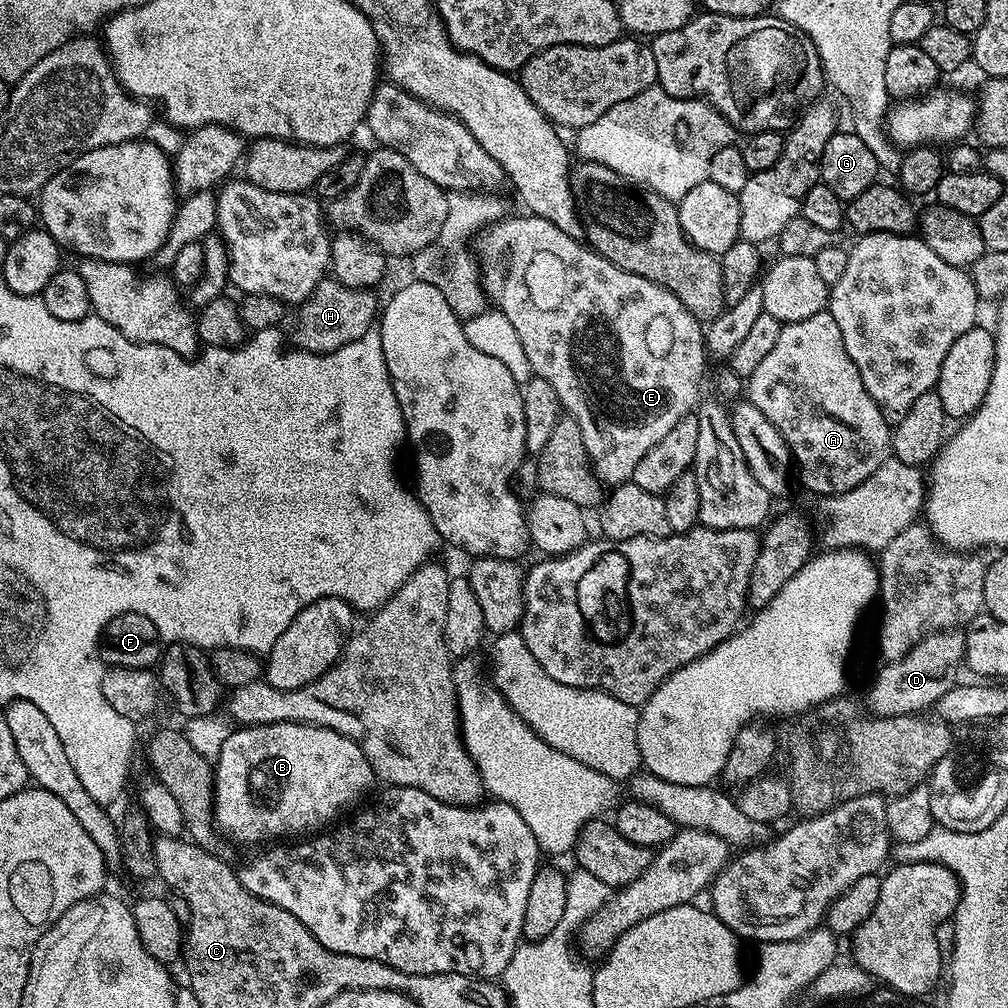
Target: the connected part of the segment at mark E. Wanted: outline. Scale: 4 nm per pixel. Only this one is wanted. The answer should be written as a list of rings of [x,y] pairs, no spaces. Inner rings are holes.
[[[531,214],[523,215],[509,215],[505,219],[497,220],[495,224],[489,224],[475,237],[474,252],[476,244],[475,255],[478,257],[478,268],[482,273],[482,283],[487,299],[491,303],[492,300],[496,303],[493,304],[495,311],[506,314],[506,318],[510,318],[514,330],[518,330],[518,338],[522,346],[526,349],[526,358],[530,358],[533,373],[546,378],[546,382],[554,386],[554,394],[558,394],[561,409],[578,422],[582,442],[586,446],[588,462],[592,466],[592,471],[600,479],[600,483],[605,486],[627,484],[634,474],[634,466],[642,462],[646,450],[650,450],[650,446],[658,446],[663,436],[677,424],[678,418],[689,415],[701,403],[700,383],[704,380],[704,360],[706,361],[704,328],[701,321],[692,316],[690,310],[682,306],[682,302],[678,302],[678,298],[669,288],[663,288],[638,274],[614,266],[606,258],[592,251],[587,243],[581,242],[570,234],[562,234],[562,230],[554,226],[554,222],[546,222],[546,218],[538,218]],[[503,256],[505,256],[504,276],[496,272],[496,260],[502,259]]]

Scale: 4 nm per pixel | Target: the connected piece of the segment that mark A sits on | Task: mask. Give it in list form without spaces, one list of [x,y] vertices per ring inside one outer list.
[[[827,310],[814,314],[814,318],[802,318],[802,322],[781,327],[778,342],[774,342],[770,354],[766,354],[758,370],[747,377],[746,396],[774,422],[774,430],[782,434],[792,454],[798,480],[800,476],[801,482],[819,498],[841,496],[846,490],[854,490],[854,486],[866,482],[866,478],[892,456],[890,421],[878,410],[874,398],[870,398],[858,366],[854,366],[850,354],[846,354],[842,330],[838,330],[838,322],[834,322]]]

